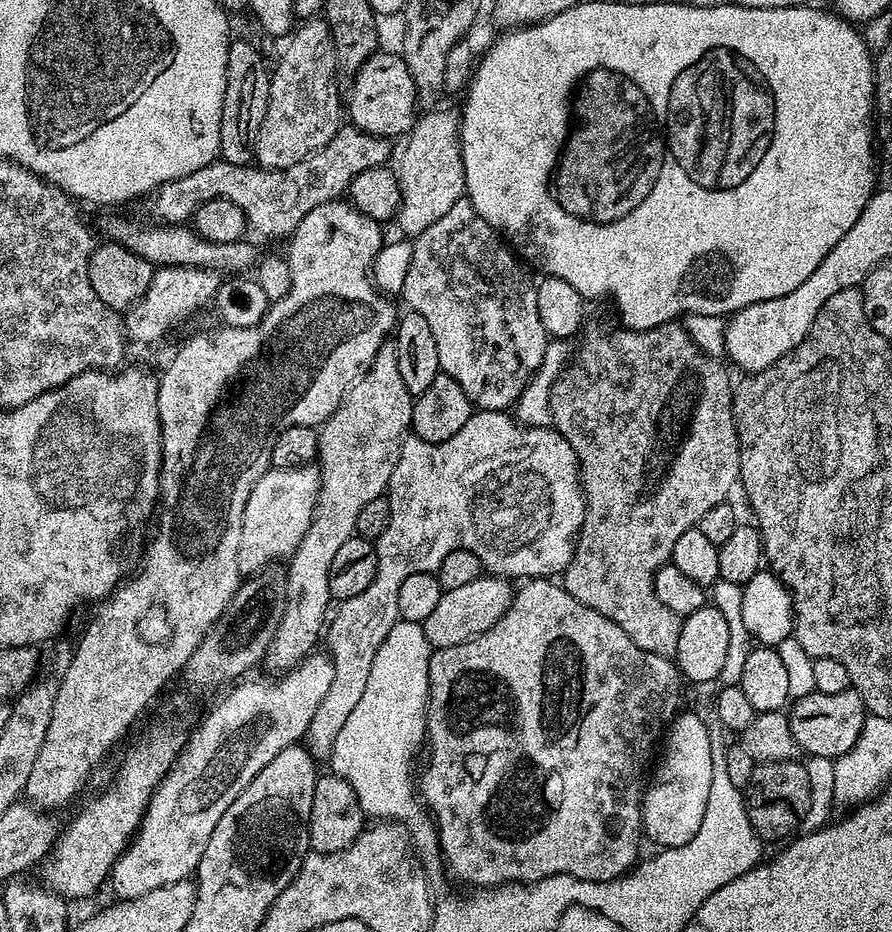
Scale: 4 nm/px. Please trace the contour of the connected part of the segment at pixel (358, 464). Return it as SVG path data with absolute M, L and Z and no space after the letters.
M386 342L364 375L352 384L338 410L319 425L320 493L310 530L302 534L302 542L298 542L286 564L286 606L262 661L263 667L272 671L269 673L283 674L298 667L317 649L316 643L319 640L321 643L330 616L328 604L333 603L328 577L330 562L334 562L338 546L356 535L362 506L387 493L394 462L398 462L400 443L412 426L413 403L414 398L410 390L406 390L406 382L402 382L402 373L398 370L396 345Z

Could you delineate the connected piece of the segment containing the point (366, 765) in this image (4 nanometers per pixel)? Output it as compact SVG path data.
M399 619L394 626L390 626L390 634L386 634L382 646L378 646L378 654L374 654L374 662L370 662L366 691L362 698L358 698L358 706L354 706L350 718L346 718L342 725L342 730L338 730L338 738L334 738L334 750L330 757L331 771L354 786L354 794L358 794L358 806L362 806L365 817L376 822L392 821L404 825L412 837L415 855L425 865L432 864L435 860L437 863L441 859L440 839L433 817L426 811L418 795L414 772L412 776L412 763L419 752L421 755L428 730L428 667L433 651L423 624Z

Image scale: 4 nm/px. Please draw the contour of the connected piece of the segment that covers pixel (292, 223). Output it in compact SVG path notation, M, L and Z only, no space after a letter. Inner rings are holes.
M357 128L341 130L326 142L326 146L322 146L322 150L286 170L271 173L267 177L269 180L232 180L234 165L217 158L202 166L202 170L194 170L194 174L166 182L151 193L152 212L156 215L153 217L165 224L184 224L195 217L198 206L211 200L229 200L234 202L234 206L242 206L253 229L287 237L296 229L298 222L314 210L314 206L343 197L352 185L352 179L362 174L362 170L385 167L392 156L392 148L388 144L391 143L385 137L366 134Z

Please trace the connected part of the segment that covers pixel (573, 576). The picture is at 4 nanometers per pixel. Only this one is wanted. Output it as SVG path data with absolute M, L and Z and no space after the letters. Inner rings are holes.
M673 322L659 324L650 330L634 330L623 326L611 328L608 324L596 324L585 327L579 337L580 345L575 345L574 355L564 365L559 378L552 383L548 395L548 412L551 427L570 442L576 459L580 465L580 488L584 492L584 521L580 527L580 535L576 537L576 552L562 574L562 583L565 590L578 602L590 606L590 610L598 610L610 622L622 626L626 630L626 638L634 642L642 650L659 656L675 657L678 650L678 634L682 619L674 610L663 604L658 594L654 592L654 578L661 566L669 563L674 550L674 542L678 542L681 534L686 530L697 527L706 514L706 510L713 506L725 503L732 492L732 487L737 487L740 478L740 439L736 433L736 419L732 409L732 393L734 380L728 377L726 369L720 365L721 361L714 356L708 356L697 344L694 338L685 330L683 323Z

